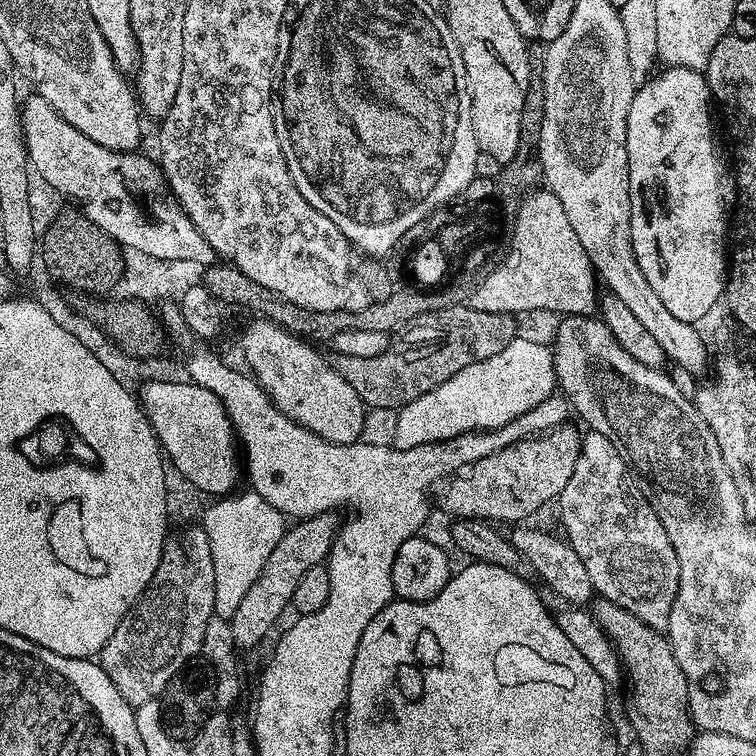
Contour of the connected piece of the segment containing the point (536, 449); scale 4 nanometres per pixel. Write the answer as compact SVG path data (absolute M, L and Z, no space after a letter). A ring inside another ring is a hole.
M565 422L539 436L529 436L494 454L486 454L486 458L478 458L478 462L461 468L443 485L445 510L452 518L461 520L527 521L524 519L534 515L543 504L551 500L553 503L566 482L570 482L574 462L578 462L581 435L581 429Z

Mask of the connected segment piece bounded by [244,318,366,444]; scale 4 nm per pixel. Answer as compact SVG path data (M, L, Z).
M263 318L253 319L253 324L244 332L244 360L247 371L259 382L262 390L274 402L286 418L298 422L306 430L318 434L318 438L329 440L331 444L355 444L364 432L364 412L366 405L354 394L354 386L342 378L342 374L334 371L327 359L323 360L315 352L313 345L307 339L300 339L294 333L280 328L273 320Z

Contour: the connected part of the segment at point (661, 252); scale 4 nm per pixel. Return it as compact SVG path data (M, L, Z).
M671 66L665 67L663 69L665 72L657 71L655 75L644 81L643 84L637 87L634 98L630 102L630 114L628 115L628 121L626 122L626 150L628 151L628 173L630 174L630 218L632 219L632 245L634 246L634 254L636 255L636 261L638 266L642 270L642 274L646 274L646 282L650 282L650 287L654 290L654 294L658 294L658 298L662 298L663 305L666 306L666 310L670 310L670 314L674 314L674 318L682 318L682 322L687 324L694 324L695 320L700 318L702 314L705 313L707 309L714 302L723 297L726 292L726 277L728 275L728 270L730 267L729 257L726 255L726 248L724 252L724 239L729 239L730 236L730 224L728 228L728 211L733 211L734 201L737 199L736 194L736 178L733 169L730 167L729 157L726 155L722 149L716 145L716 136L712 133L712 112L714 116L714 101L712 99L712 91L708 88L708 78L704 72L695 72L689 68L673 68Z

